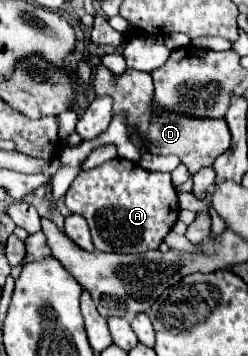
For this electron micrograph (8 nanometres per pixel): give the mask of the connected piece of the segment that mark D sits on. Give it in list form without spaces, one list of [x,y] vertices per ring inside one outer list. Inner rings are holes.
[[[99,63],[93,71],[93,91],[99,97],[107,95],[113,99],[113,115],[123,115],[129,127],[137,127],[147,151],[153,155],[177,155],[181,163],[187,165],[191,175],[203,167],[211,167],[213,159],[217,159],[231,145],[231,133],[225,119],[191,117],[175,111],[153,113],[153,81],[149,73],[125,69],[123,75],[113,75],[103,63]]]

